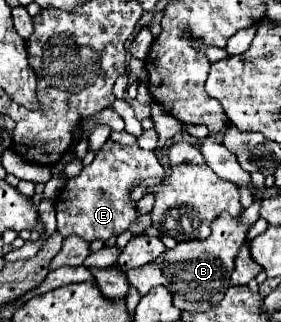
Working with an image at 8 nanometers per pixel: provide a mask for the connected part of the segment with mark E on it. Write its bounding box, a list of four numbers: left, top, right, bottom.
[55,141,165,241]

